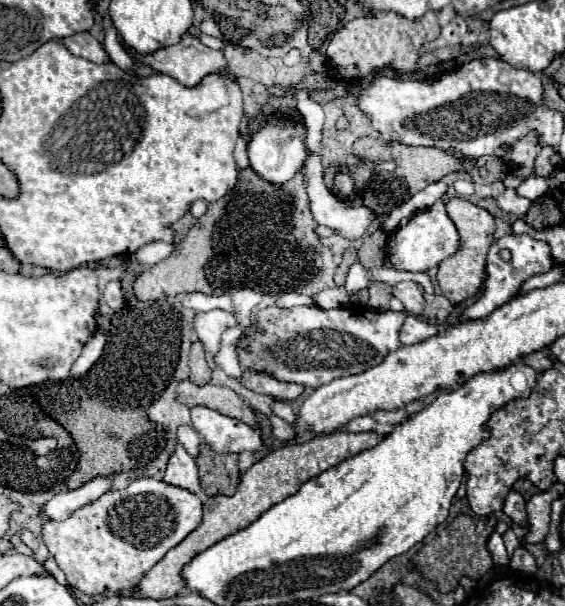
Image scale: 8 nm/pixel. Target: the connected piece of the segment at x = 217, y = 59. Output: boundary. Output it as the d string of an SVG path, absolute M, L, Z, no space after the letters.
M184 34L180 38L178 44L172 44L172 46L166 46L166 48L160 48L152 54L138 54L134 52L132 48L126 48L126 52L136 60L136 62L142 62L150 68L154 68L156 72L162 72L162 74L168 74L172 78L176 78L180 84L184 86L196 86L206 74L212 74L212 72L220 72L228 66L224 54L220 50L212 50L208 46L204 46L196 36L192 34Z

